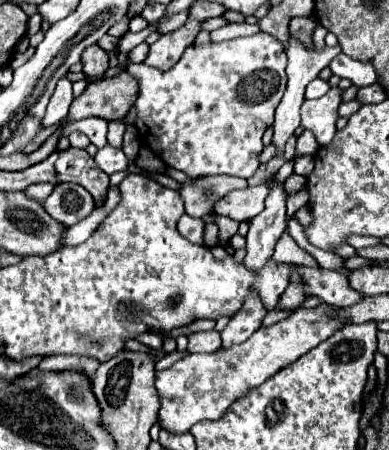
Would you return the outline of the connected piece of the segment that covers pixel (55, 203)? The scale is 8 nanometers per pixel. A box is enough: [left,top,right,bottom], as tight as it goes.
[42,184,94,226]

